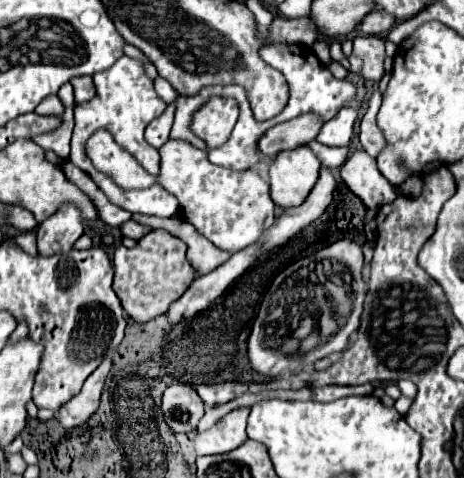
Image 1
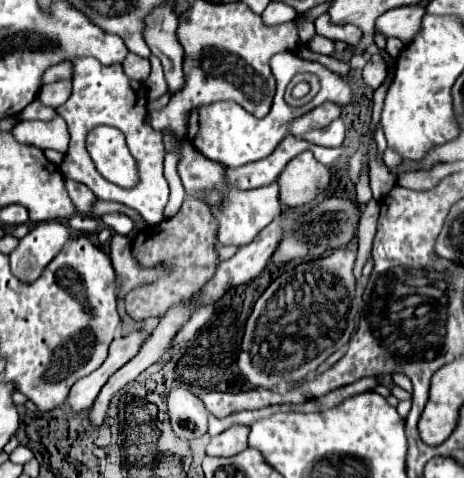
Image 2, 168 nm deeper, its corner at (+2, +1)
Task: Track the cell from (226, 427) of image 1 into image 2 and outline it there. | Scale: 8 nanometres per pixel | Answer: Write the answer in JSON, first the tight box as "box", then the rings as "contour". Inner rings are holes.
{"box":[206,426,248,456],"contour":[[[232,426],[226,432],[214,436],[206,448],[208,456],[236,456],[236,452],[244,452],[248,448],[248,432],[246,426]]]}

